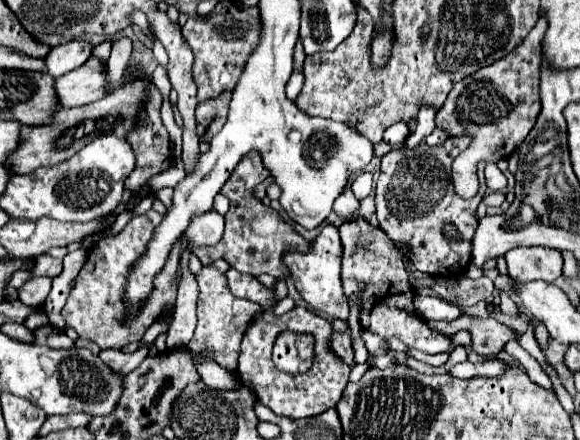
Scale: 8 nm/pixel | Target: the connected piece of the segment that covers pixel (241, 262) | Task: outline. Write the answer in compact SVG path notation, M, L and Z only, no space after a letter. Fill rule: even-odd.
M250 152L244 156L242 163L236 165L230 179L224 183L222 193L230 199L230 211L226 213L226 229L220 243L212 247L198 247L194 249L194 255L200 257L204 265L212 263L214 259L224 259L232 269L240 273L260 275L268 273L272 277L288 277L288 269L282 263L282 253L288 249L296 251L308 251L308 241L300 237L292 225L286 225L286 221L280 217L278 211L272 207L266 207L256 195L254 187L262 183L270 171L262 163L262 155L257 152Z

